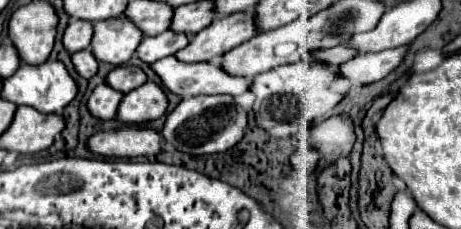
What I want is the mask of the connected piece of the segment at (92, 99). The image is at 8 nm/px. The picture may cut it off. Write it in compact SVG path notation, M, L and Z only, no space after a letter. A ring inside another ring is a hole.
M102 83L102 85L98 85L98 87L92 91L92 95L88 97L86 107L88 107L88 111L90 111L96 119L106 121L106 119L112 119L112 117L116 115L120 99L122 99L122 93L114 91L114 89L108 87L106 83Z

